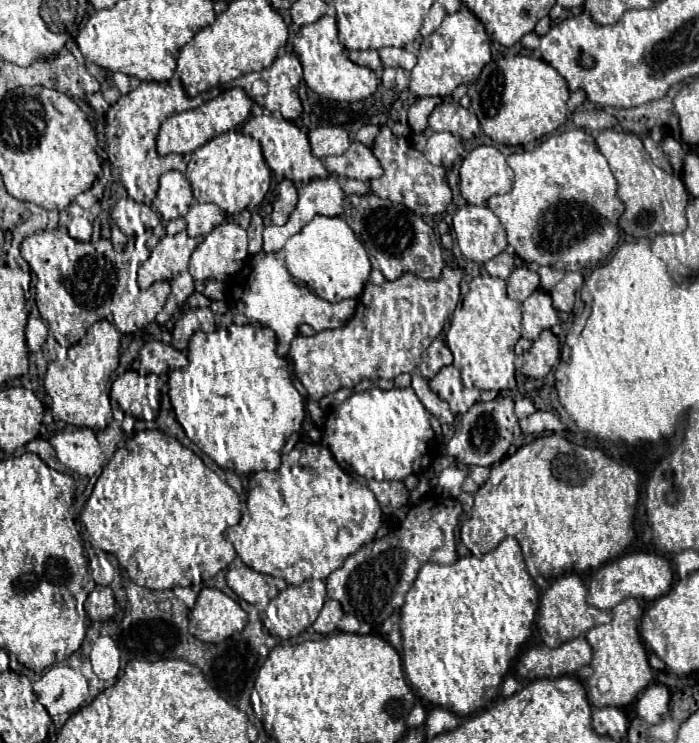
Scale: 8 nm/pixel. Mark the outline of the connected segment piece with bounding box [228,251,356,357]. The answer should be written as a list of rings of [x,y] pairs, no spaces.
[[[260,251],[258,255],[252,255],[244,265],[244,271],[236,275],[228,297],[228,305],[230,305],[234,323],[260,323],[264,327],[270,327],[276,333],[280,357],[286,357],[290,341],[296,337],[298,325],[308,323],[310,327],[314,327],[314,331],[336,329],[336,327],[342,327],[348,319],[352,319],[356,309],[354,299],[330,303],[314,295],[308,287],[296,285],[290,273],[284,269],[284,255],[264,253],[264,251]]]

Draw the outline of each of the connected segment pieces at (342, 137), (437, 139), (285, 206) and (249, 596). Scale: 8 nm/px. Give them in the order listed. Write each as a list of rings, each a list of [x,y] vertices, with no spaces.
[[[316,127],[308,133],[312,153],[320,159],[328,155],[342,155],[350,147],[350,137],[342,127]]]
[[[442,131],[442,133],[432,133],[428,137],[424,155],[432,165],[444,165],[450,169],[454,163],[462,161],[466,153],[464,153],[464,145],[458,137]]]
[[[282,181],[278,185],[278,195],[274,199],[274,211],[272,211],[270,221],[274,225],[284,225],[288,221],[290,213],[296,209],[296,203],[298,203],[298,193],[296,193],[292,181]]]
[[[240,565],[230,567],[226,573],[228,587],[246,603],[252,603],[258,607],[258,611],[264,611],[266,605],[288,585],[282,579],[256,573],[254,569]]]

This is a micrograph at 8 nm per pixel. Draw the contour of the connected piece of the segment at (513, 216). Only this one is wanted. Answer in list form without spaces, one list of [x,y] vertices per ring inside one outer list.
[[[572,129],[558,135],[542,139],[536,149],[514,153],[508,157],[508,165],[514,169],[514,185],[506,195],[496,195],[488,199],[488,207],[496,211],[496,217],[506,229],[508,245],[526,263],[536,261],[538,265],[548,265],[558,271],[580,271],[586,267],[596,267],[604,261],[620,239],[618,219],[624,213],[624,203],[618,197],[618,183],[608,167],[608,161],[596,147],[592,135],[584,129]]]

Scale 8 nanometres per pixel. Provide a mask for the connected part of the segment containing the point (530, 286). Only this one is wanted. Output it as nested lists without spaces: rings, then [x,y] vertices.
[[[526,265],[516,267],[512,271],[512,275],[508,277],[508,295],[512,299],[524,301],[536,289],[540,289],[540,277],[538,277],[538,273],[530,271]]]

